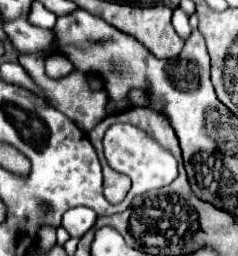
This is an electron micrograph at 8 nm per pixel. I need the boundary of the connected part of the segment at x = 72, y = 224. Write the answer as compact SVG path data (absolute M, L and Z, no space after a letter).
M72 207L64 213L62 217L62 227L72 235L72 237L82 237L96 221L96 213L86 207Z

